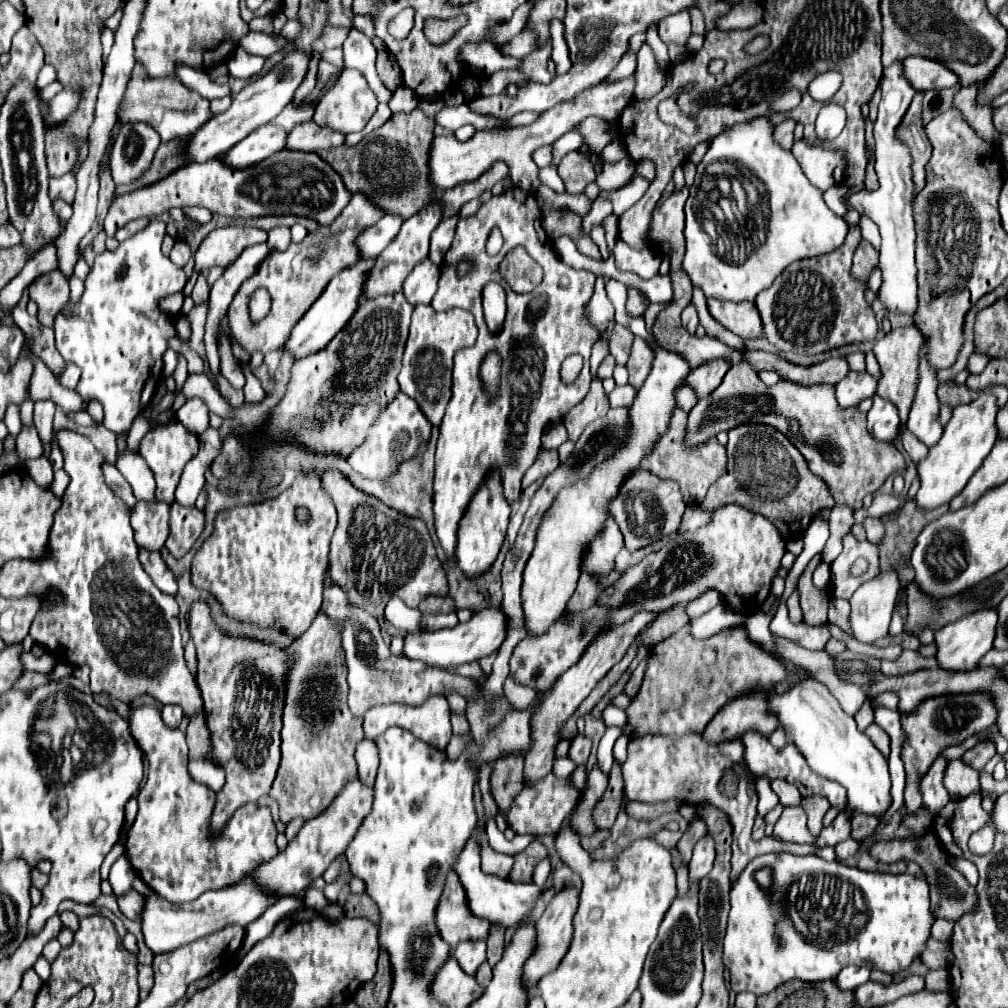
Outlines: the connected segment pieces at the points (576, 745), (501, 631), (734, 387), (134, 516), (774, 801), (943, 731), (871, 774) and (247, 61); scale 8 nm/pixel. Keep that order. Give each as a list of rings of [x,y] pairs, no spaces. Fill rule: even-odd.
[[[577,734],[577,738],[571,742],[571,750],[569,750],[569,756],[575,764],[585,764],[587,758],[589,758],[589,752],[591,752],[591,738],[583,736],[583,734]]]
[[[483,608],[475,612],[469,622],[457,624],[453,628],[441,628],[437,632],[421,630],[415,634],[405,634],[403,656],[411,660],[421,660],[435,668],[455,668],[459,664],[473,662],[473,660],[479,660],[483,656],[497,652],[507,638],[507,624],[509,624],[509,618],[501,608]]]
[[[745,360],[733,366],[721,386],[699,400],[689,412],[685,444],[701,446],[723,430],[751,422],[769,424],[787,434],[789,442],[803,454],[813,474],[831,486],[837,504],[847,502],[849,506],[861,508],[861,500],[877,492],[891,472],[901,472],[906,467],[905,458],[895,446],[883,446],[883,442],[871,440],[867,416],[861,410],[843,410],[837,404],[833,386],[799,386],[787,380],[767,386]]]
[[[137,502],[131,510],[131,526],[139,548],[159,552],[169,536],[169,508],[167,502]]]
[[[757,776],[755,780],[755,786],[757,786],[757,796],[759,796],[759,816],[765,816],[767,810],[775,808],[779,804],[779,798],[777,794],[771,790],[771,780],[769,778],[763,778],[763,776]]]
[[[959,694],[959,696],[935,696],[923,700],[913,712],[901,712],[901,726],[905,732],[905,742],[901,746],[901,760],[907,774],[905,784],[905,810],[915,814],[923,808],[923,798],[919,792],[919,780],[927,774],[935,758],[945,746],[961,744],[965,738],[979,734],[995,724],[995,706],[987,702],[985,694]]]
[[[807,678],[783,696],[773,692],[771,708],[779,712],[779,724],[805,756],[811,770],[827,780],[839,782],[847,790],[847,816],[867,814],[875,816],[877,820],[885,816],[893,802],[887,760],[857,728],[853,716],[843,712],[843,708],[825,684]]]
[[[237,48],[229,56],[229,60],[225,60],[225,66],[227,66],[229,74],[235,76],[235,78],[253,78],[253,76],[257,76],[261,72],[263,64],[265,64],[265,58],[247,54],[241,48]]]

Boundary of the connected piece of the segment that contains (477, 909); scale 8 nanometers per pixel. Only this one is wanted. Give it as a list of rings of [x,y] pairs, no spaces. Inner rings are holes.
[[[469,840],[467,846],[463,848],[463,852],[459,854],[457,862],[453,864],[453,870],[459,876],[459,882],[465,890],[467,896],[467,908],[471,910],[471,914],[475,914],[477,918],[485,918],[491,924],[499,924],[499,926],[519,926],[521,920],[533,910],[537,898],[541,896],[543,888],[535,886],[535,884],[521,884],[521,882],[511,882],[499,876],[489,876],[483,874],[479,868],[479,846]]]

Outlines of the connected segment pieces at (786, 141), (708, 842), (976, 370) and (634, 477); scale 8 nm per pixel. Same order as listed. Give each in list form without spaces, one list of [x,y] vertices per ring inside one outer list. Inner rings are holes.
[[[783,120],[781,124],[777,124],[775,130],[773,130],[775,142],[779,142],[783,148],[789,150],[789,146],[793,142],[793,128],[795,128],[795,122],[793,120]]]
[[[703,836],[693,848],[693,858],[689,862],[689,878],[699,878],[699,880],[705,878],[705,874],[709,874],[709,870],[713,868],[713,860],[715,860],[713,838]]]
[[[971,354],[969,356],[969,362],[967,362],[967,366],[965,366],[965,370],[969,372],[969,374],[981,374],[983,372],[983,368],[987,366],[987,362],[989,362],[989,356],[985,356],[985,354]]]
[[[637,470],[635,474],[631,474],[631,478],[623,484],[623,490],[619,490],[619,498],[611,502],[611,516],[615,518],[625,538],[625,548],[629,552],[639,550],[647,544],[661,540],[663,536],[677,532],[681,526],[683,512],[685,512],[685,502],[681,504],[679,486],[673,480],[655,478],[645,470]]]

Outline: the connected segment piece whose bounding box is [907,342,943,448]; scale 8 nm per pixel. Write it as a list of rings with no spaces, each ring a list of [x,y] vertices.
[[[927,342],[921,352],[921,370],[919,370],[919,386],[909,412],[907,428],[913,436],[917,436],[927,448],[933,448],[935,442],[943,436],[943,424],[939,422],[939,398],[937,398],[937,376],[931,370],[925,358]]]

